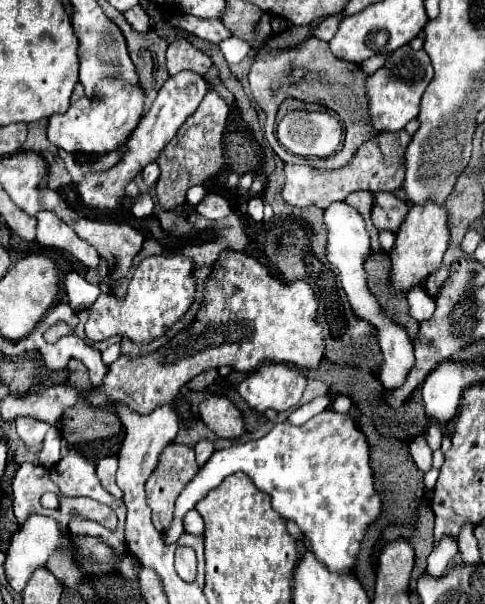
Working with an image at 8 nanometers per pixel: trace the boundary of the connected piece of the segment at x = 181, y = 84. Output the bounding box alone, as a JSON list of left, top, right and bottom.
[77,72,209,210]

